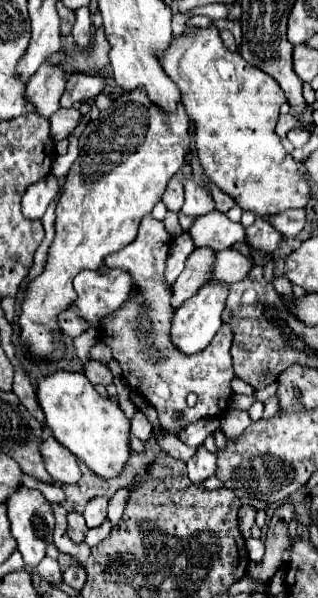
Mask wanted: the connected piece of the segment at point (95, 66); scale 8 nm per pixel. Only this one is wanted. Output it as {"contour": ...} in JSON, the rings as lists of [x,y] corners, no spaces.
{"contour":[[[98,27],[94,31],[94,47],[82,53],[72,53],[72,55],[64,55],[62,51],[50,55],[50,59],[54,63],[60,63],[64,67],[66,73],[74,73],[74,71],[88,71],[88,73],[100,73],[106,65],[108,65],[108,41],[104,37],[104,31]]]}

